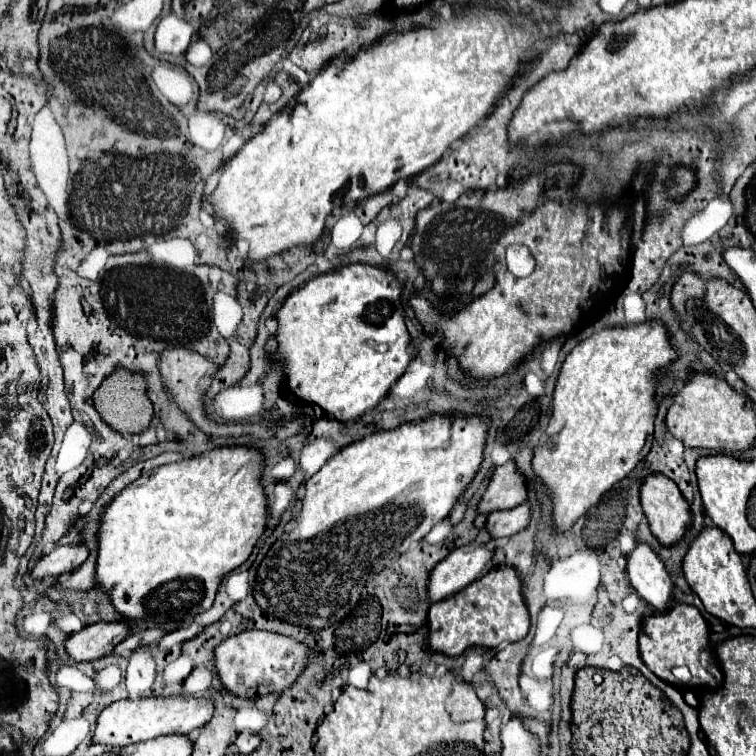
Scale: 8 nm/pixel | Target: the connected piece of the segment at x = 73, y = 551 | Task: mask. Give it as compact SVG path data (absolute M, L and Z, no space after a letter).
M81 544L57 546L51 554L43 556L37 562L37 566L33 568L31 576L33 578L57 578L61 574L73 572L75 568L79 568L85 562L87 556L89 556L89 552Z

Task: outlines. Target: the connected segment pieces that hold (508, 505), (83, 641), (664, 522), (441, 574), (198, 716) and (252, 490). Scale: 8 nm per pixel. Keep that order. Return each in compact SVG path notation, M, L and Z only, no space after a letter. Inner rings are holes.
M509 460L503 466L493 470L489 486L479 500L477 514L491 514L497 510L511 510L527 500L525 480L513 468L515 464Z
M99 622L93 626L85 626L77 634L71 634L65 640L65 650L77 662L91 662L111 654L113 648L121 640L125 640L125 636L127 636L125 622L115 622L115 624Z
M661 474L647 476L641 484L641 506L649 520L651 532L661 544L671 546L683 534L691 522L691 510L681 490L673 480Z
M467 544L455 548L449 556L445 556L429 574L427 580L427 598L429 602L439 602L449 598L451 594L469 586L481 572L491 564L493 546L489 544Z
M167 696L167 698L139 698L139 700L117 700L109 704L97 718L97 730L91 744L103 744L105 748L121 748L153 740L169 734L189 734L201 728L213 716L213 702L205 698Z
M217 448L201 456L193 456L175 464L165 464L159 468L153 468L145 474L141 474L133 484L123 488L103 510L101 520L99 520L99 530L97 530L97 544L99 544L99 554L97 554L97 566L95 566L95 584L105 590L109 596L113 608L125 618L125 620L147 620L163 626L165 632L175 630L181 622L187 622L195 618L197 614L205 612L211 608L215 600L215 592L221 584L221 578L229 574L231 570L239 568L249 554L255 548L257 538L263 534L265 524L267 524L267 498L263 494L263 488L259 484L261 478L261 458L255 450L251 448Z

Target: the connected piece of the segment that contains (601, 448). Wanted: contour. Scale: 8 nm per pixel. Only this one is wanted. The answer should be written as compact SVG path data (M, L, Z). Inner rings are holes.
M649 322L649 324L637 324L637 326L627 324L623 328L601 330L601 332L593 334L591 338L583 340L579 346L575 346L571 354L567 354L567 358L565 358L565 362L561 366L559 378L557 378L557 384L555 384L551 418L549 418L547 430L543 432L543 436L539 440L539 446L533 452L533 462L531 462L535 476L539 476L543 480L543 484L547 486L549 496L551 496L551 532L553 532L553 536L561 536L561 534L569 532L575 526L575 522L581 516L585 516L587 510L591 510L593 506L599 504L603 494L607 494L617 482L621 482L639 464L639 460L643 460L649 454L651 444L653 444L653 420L655 420L655 400L653 400L653 396L655 396L655 372L659 368L665 368L675 358L677 358L677 354L671 348L669 338L667 338L667 330L665 330L665 326L661 322Z

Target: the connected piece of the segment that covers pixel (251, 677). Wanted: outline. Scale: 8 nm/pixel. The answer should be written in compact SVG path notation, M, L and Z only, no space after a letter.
M247 630L227 638L215 648L215 666L225 690L237 698L259 698L267 694L279 694L287 690L301 674L307 662L305 644L265 630Z

